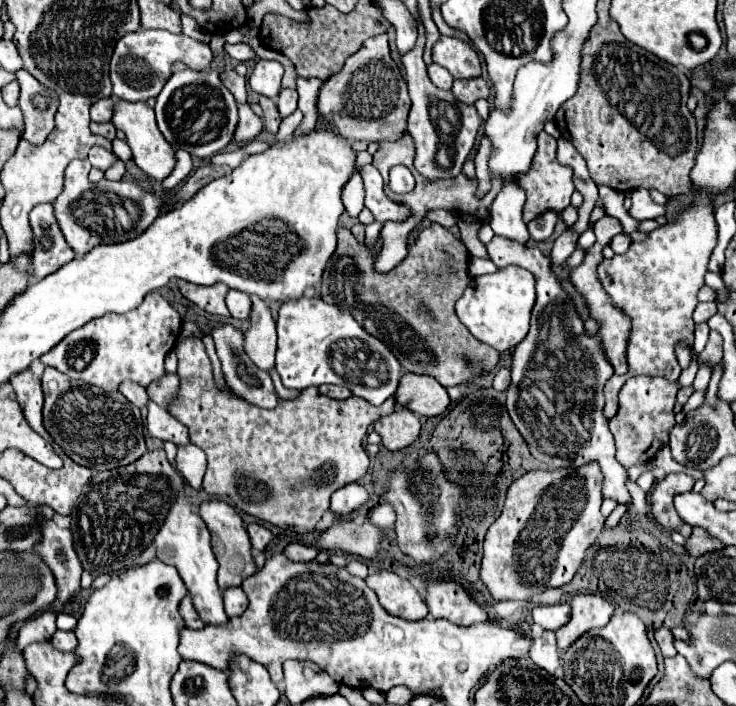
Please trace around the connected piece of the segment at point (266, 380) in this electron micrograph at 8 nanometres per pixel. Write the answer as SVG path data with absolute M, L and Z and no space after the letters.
M225 324L225 326L221 326L221 328L215 328L211 336L213 336L213 340L215 340L217 356L219 356L221 364L223 364L223 374L225 374L225 380L227 380L227 384L231 386L231 390L233 390L235 394L239 394L241 398L245 398L245 400L247 400L249 404L253 404L253 406L259 406L259 408L265 408L265 410L275 408L277 402L279 402L279 398L277 398L277 394L275 394L275 390L273 390L271 376L269 376L269 372L259 370L259 368L255 368L255 364L251 364L249 356L247 356L247 354L243 352L243 348L241 348L241 338L243 338L241 332L239 332L237 328Z

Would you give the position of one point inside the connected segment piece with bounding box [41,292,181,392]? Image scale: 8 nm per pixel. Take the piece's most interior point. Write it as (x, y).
(114, 348)

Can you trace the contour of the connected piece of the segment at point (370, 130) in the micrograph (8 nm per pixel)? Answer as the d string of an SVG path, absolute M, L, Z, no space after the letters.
M387 34L373 36L363 42L359 52L347 58L341 72L331 76L319 92L319 114L347 140L399 140L407 130L409 114L407 82L397 64L391 60Z

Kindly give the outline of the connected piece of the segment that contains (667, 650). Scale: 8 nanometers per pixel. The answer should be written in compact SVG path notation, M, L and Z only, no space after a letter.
M661 628L655 632L655 640L661 648L661 654L663 656L675 656L675 648L673 648L673 634L669 632L669 628Z

